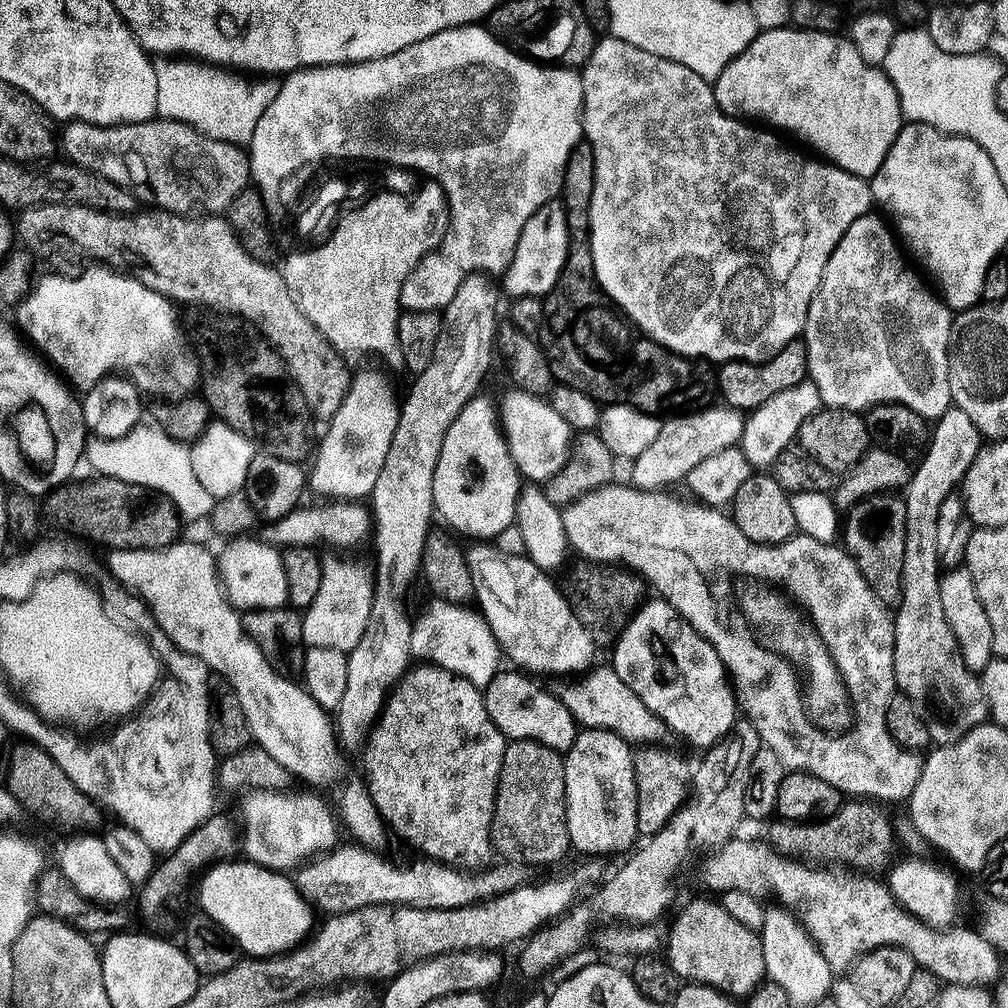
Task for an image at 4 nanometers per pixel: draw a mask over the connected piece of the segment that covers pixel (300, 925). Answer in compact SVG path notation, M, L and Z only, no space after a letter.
M232 858L227 862L217 862L199 877L200 889L196 896L205 917L217 928L223 930L234 941L235 947L249 957L278 956L291 952L297 945L308 940L313 931L313 907L301 895L291 879L283 871L272 871L261 865L249 863L244 858Z

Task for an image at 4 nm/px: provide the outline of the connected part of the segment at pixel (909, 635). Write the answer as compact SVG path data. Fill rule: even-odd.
M950 406L933 423L926 444L927 452L917 468L915 465L902 492L906 502L906 543L902 558L900 602L893 617L895 648L892 672L897 689L916 704L922 704L933 694L940 709L950 717L962 720L963 731L985 723L990 706L985 700L979 677L962 662L953 631L942 611L942 570L937 558L935 523L938 522L943 499L953 495L961 485L981 447L980 431L960 408Z

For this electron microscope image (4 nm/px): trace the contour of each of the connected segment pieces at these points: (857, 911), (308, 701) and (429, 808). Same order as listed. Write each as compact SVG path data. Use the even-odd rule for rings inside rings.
M732 838L727 844L713 851L704 861L704 869L700 876L708 888L713 888L717 894L723 894L730 890L759 894L758 892L773 892L779 903L788 909L803 925L809 938L824 956L833 973L851 969L852 965L866 952L872 952L875 948L901 948L906 955L916 963L917 969L933 972L938 979L944 980L945 985L961 984L962 986L995 985L1001 979L1000 960L1001 953L986 942L979 931L970 932L966 928L955 927L953 930L937 930L921 924L910 912L904 911L897 904L888 890L887 883L878 881L868 874L845 874L840 870L821 870L816 866L809 866L804 862L790 860L780 855L775 848L767 843L755 844L752 840L738 840Z
M173 546L171 548L159 548L158 550L112 550L108 555L107 571L115 578L119 584L123 584L128 591L135 593L144 601L144 605L150 609L152 616L158 622L158 626L162 626L162 630L170 638L170 642L174 642L177 648L184 652L197 656L202 663L207 666L219 679L225 680L234 690L234 694L238 698L238 702L242 706L242 714L248 723L248 735L262 749L266 750L266 754L270 754L274 758L274 762L278 762L293 777L301 776L304 780L309 780L309 785L328 784L340 772L340 756L337 741L334 739L334 724L330 719L329 713L317 706L310 694L295 679L282 676L280 673L272 669L272 665L268 662L268 657L262 654L262 650L258 650L258 646L253 640L244 633L244 621L241 613L233 608L228 601L228 597L224 594L224 589L220 583L220 573L218 571L218 560L215 555L211 556L204 548L180 548L181 546Z
M416 667L420 668L406 671L392 688L379 719L367 735L362 750L368 771L366 789L381 821L412 840L418 853L453 868L483 870L494 860L490 829L506 737L486 714L481 689L442 668Z

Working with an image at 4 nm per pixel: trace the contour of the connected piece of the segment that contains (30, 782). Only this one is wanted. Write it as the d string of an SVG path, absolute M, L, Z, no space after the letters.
M16 742L12 748L12 753L8 756L8 780L6 787L10 794L25 809L37 812L40 816L49 816L52 820L57 820L64 828L76 828L72 830L96 830L100 824L100 812L102 808L91 796L82 794L62 774L62 770L46 754L46 750L39 748L37 744L31 742Z

